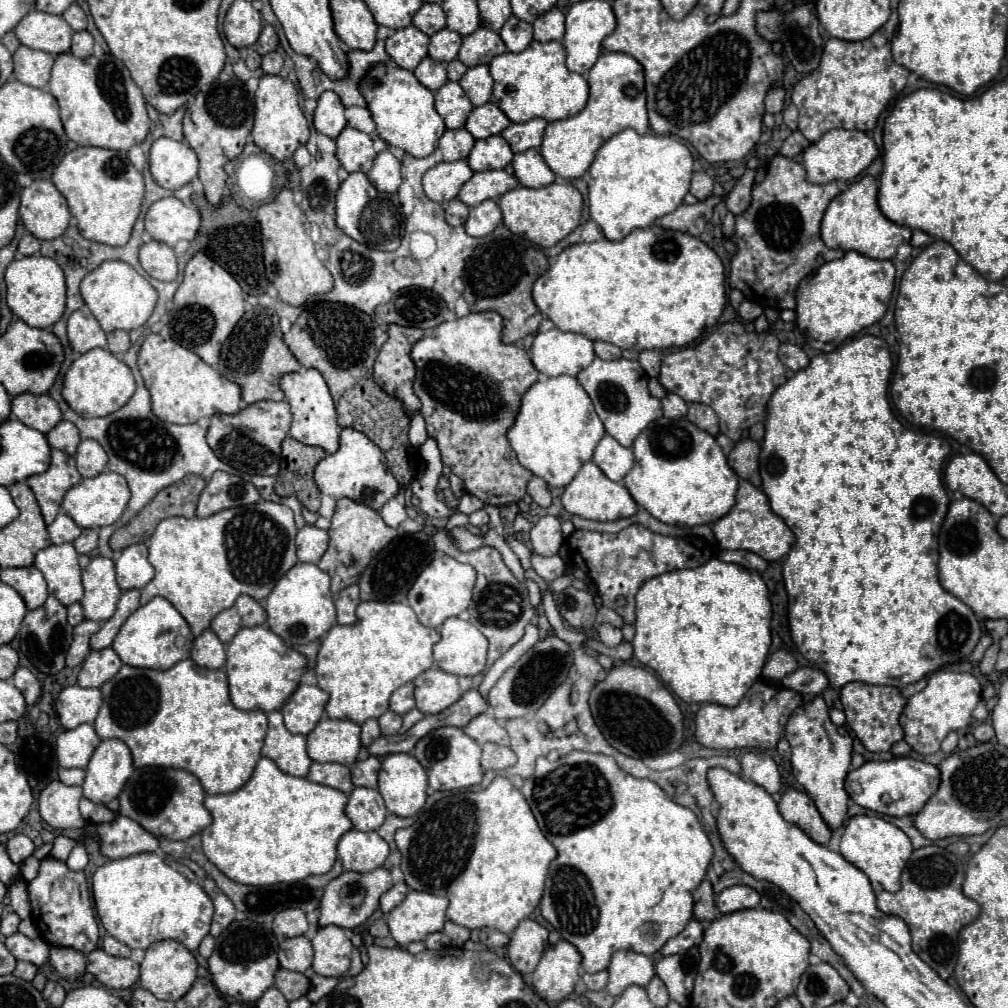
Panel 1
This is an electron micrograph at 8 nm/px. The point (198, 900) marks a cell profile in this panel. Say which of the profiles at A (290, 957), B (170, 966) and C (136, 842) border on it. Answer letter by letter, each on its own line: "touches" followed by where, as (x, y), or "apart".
A: apart
B: touches (171, 939)
C: touches (132, 855)

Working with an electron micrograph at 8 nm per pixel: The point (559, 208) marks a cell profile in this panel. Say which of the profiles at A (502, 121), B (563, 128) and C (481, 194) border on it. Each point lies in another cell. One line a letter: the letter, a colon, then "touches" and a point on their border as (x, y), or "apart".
A: apart
B: touches (564, 181)
C: touches (508, 191)

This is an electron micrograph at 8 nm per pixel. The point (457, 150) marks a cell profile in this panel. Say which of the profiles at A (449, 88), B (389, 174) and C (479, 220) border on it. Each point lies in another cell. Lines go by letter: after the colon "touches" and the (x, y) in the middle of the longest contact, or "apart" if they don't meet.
A: touches (455, 128)
B: apart
C: apart

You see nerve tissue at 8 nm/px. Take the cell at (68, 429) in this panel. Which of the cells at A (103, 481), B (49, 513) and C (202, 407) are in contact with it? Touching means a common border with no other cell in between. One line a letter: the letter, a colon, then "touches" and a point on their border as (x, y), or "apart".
A: apart
B: touches (65, 452)
C: apart

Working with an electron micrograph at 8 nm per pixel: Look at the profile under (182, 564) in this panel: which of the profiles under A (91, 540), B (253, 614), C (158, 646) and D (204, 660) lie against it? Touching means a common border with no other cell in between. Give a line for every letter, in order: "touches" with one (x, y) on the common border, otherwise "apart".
A: apart
B: touches (233, 604)
C: touches (175, 609)
D: touches (203, 632)

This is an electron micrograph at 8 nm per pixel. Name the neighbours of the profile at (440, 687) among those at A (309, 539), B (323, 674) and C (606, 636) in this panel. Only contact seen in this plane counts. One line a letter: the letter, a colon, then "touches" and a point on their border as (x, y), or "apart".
A: apart
B: touches (419, 674)
C: apart

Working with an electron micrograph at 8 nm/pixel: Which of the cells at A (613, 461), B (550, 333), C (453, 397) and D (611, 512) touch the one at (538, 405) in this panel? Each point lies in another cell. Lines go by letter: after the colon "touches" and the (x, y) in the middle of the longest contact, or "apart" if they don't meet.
A: touches (596, 445)
B: touches (559, 375)
C: touches (513, 424)
D: touches (578, 471)

